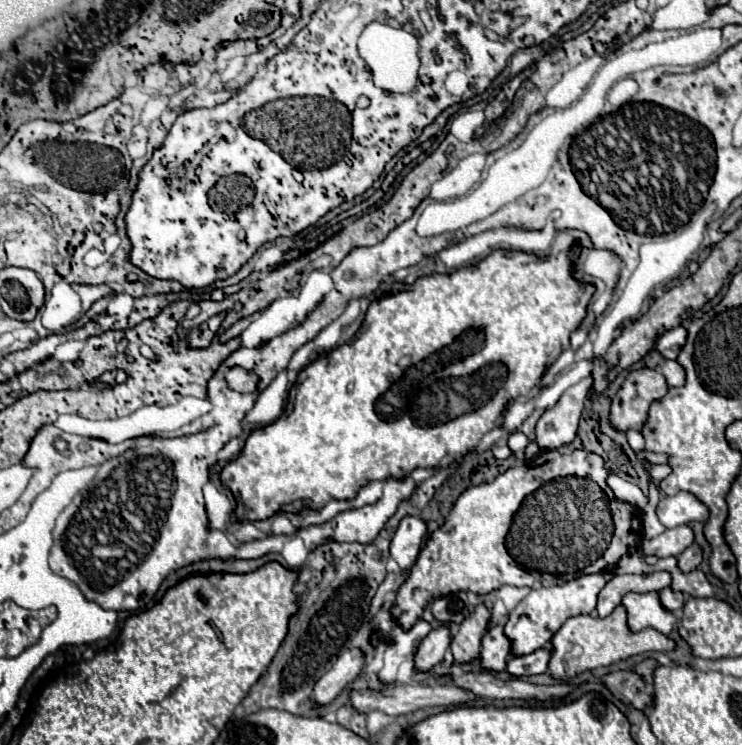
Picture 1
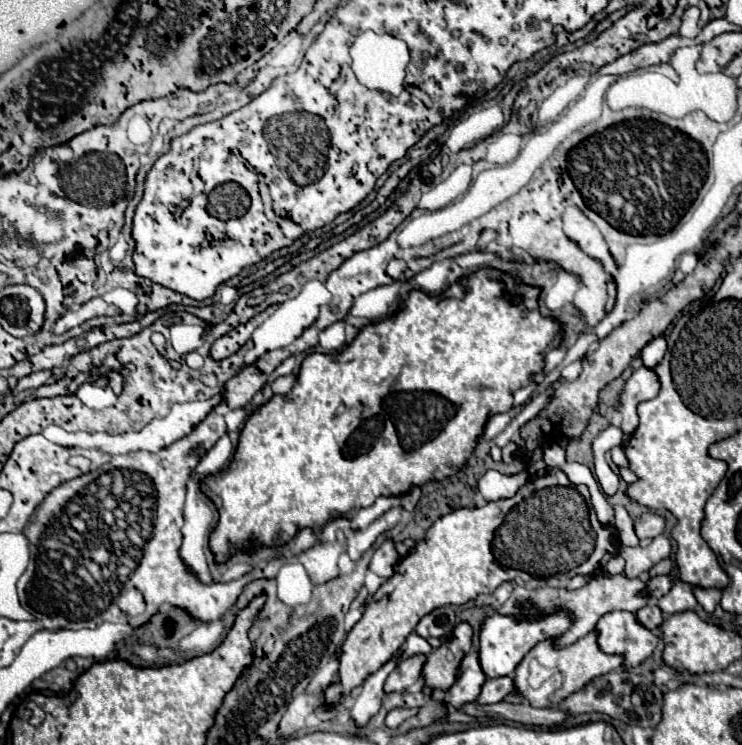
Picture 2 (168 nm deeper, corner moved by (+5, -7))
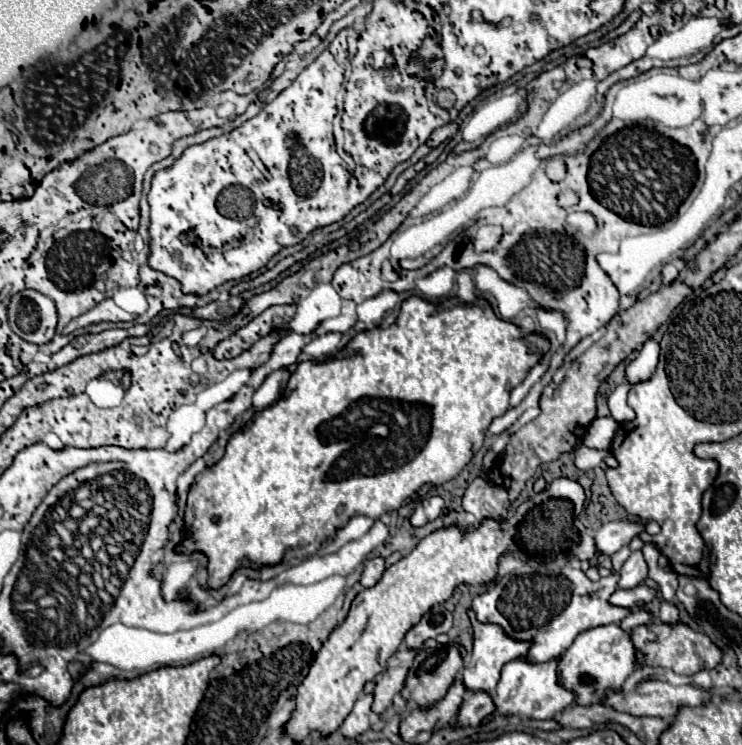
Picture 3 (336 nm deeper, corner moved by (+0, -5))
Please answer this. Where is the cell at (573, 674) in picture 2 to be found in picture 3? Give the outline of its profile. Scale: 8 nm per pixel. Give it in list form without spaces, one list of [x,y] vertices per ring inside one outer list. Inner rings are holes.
[[[516,658],[502,668],[494,704],[496,704],[496,712],[486,720],[494,718],[496,714],[522,714],[528,718],[550,720],[558,716],[562,708],[574,704],[574,692],[566,690],[558,682],[558,658],[550,662],[526,662],[526,658]]]

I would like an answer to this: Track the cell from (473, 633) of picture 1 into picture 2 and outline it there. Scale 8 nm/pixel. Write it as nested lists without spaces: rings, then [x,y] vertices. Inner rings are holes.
[[[461,622],[455,626],[453,634],[427,656],[421,672],[427,688],[449,690],[453,686],[453,680],[457,678],[457,668],[465,652],[471,650],[471,638],[473,638],[471,626],[467,622]]]

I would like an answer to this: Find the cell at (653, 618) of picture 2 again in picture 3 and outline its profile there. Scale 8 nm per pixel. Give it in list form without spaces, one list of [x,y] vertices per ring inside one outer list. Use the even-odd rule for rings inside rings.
[[[634,608],[634,610],[620,622],[620,626],[622,626],[624,630],[632,630],[632,628],[636,628],[636,626],[640,626],[640,624],[648,624],[648,622],[652,622],[652,612],[644,610],[644,608]]]

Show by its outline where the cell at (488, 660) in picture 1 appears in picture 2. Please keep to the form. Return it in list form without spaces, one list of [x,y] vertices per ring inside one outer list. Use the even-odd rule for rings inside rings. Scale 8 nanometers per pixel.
[[[473,648],[461,660],[457,670],[457,680],[443,696],[445,706],[453,706],[455,710],[459,710],[463,704],[475,702],[483,682],[485,682],[485,676],[481,676],[481,666],[477,664],[477,650]]]

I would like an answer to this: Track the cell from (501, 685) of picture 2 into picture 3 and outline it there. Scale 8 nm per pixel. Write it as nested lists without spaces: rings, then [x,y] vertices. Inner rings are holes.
[[[478,690],[478,694],[468,692],[460,706],[456,726],[478,726],[486,716],[494,712],[496,710],[494,710],[492,694],[486,694],[484,690]]]

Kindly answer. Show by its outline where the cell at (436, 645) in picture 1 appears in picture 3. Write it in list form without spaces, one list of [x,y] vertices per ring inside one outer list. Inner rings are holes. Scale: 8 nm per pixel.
[[[408,666],[390,668],[378,678],[376,688],[374,688],[374,704],[372,704],[372,710],[376,714],[382,714],[390,706],[392,696],[400,694],[402,682],[406,682],[406,670],[408,670]]]

